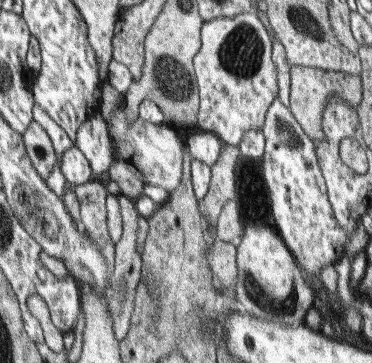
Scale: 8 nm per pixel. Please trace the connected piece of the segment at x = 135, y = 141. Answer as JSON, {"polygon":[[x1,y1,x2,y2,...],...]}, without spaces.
{"polygon":[[124,105,113,112,111,120,106,121,114,159,125,161,128,168,144,183,158,185,168,192,177,189,182,182,184,143,181,135,169,125,151,124,137,117,135,122,127,122]]}

